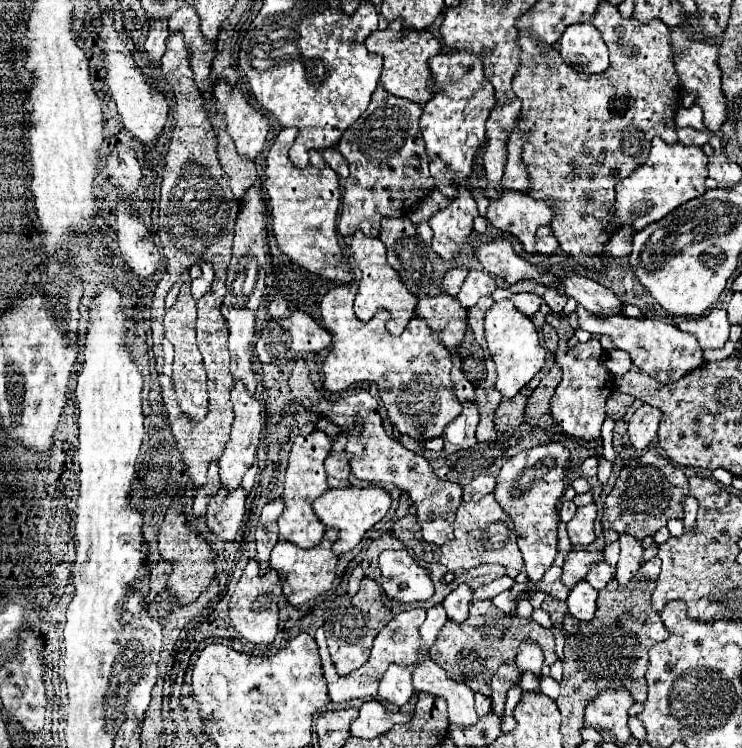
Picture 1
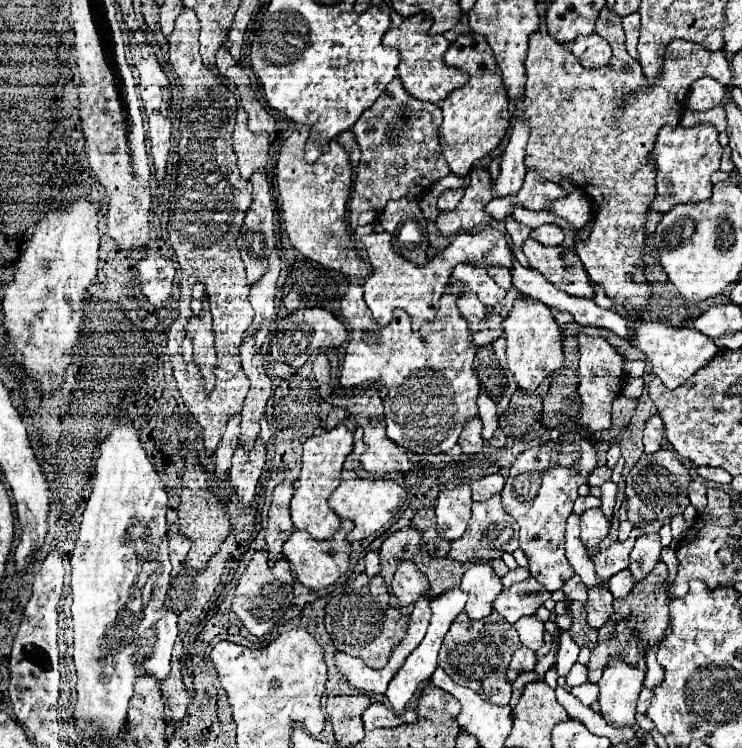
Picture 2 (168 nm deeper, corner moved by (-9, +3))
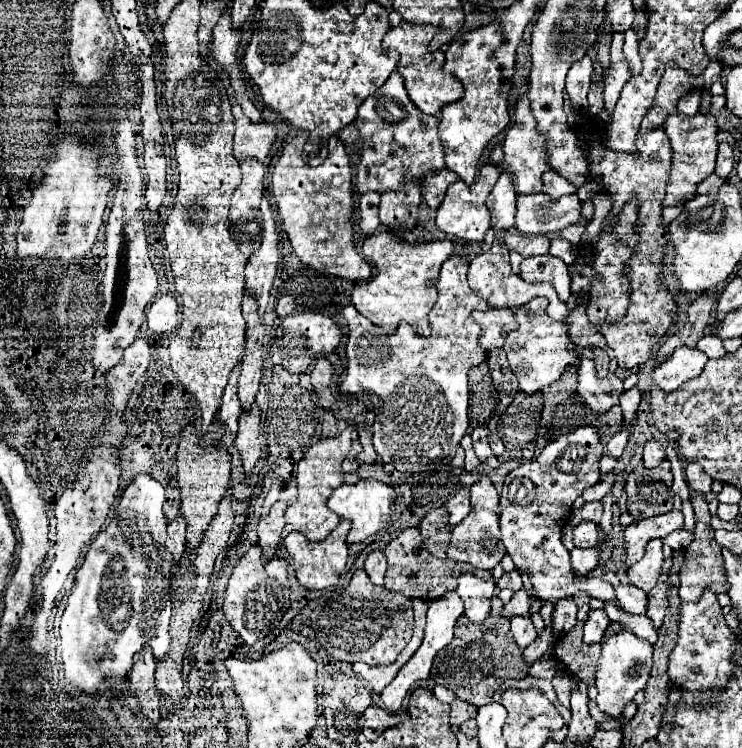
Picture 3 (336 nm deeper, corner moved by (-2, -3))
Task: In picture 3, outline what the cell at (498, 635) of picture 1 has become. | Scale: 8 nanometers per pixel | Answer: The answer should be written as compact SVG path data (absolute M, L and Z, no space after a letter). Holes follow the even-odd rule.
M498 591L492 598L491 614L481 624L473 624L467 616L461 616L455 626L455 638L449 646L439 650L433 662L431 670L431 682L447 686L455 692L459 700L465 700L473 706L483 706L493 702L495 690L501 688L501 684L509 678L519 680L529 674L531 664L525 662L523 650L515 646L515 640L511 638L509 620L503 618L504 603L498 597Z

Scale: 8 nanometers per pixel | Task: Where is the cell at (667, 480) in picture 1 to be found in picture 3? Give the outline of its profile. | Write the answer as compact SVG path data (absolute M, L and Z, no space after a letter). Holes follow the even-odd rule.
M663 460L657 468L635 468L625 484L627 508L635 520L665 514L673 508L673 474L669 460Z

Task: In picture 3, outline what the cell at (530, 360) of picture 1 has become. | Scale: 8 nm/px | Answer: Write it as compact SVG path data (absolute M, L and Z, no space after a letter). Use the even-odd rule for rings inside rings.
M533 298L527 306L521 306L515 312L519 328L507 336L507 342L503 346L511 370L519 380L519 388L525 394L539 392L541 388L553 384L553 380L559 380L559 376L567 366L579 366L581 362L577 346L569 338L569 324L549 320L549 316L545 314L547 306L549 306L547 298Z

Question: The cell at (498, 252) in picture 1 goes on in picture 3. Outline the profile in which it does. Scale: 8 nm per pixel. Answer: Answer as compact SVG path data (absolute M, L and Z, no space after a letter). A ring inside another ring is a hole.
M375 232L363 242L363 256L373 264L375 274L365 284L355 286L351 304L373 324L393 334L401 320L419 330L421 336L429 336L429 310L437 302L437 280L443 260L453 254L449 240L437 240L427 244L409 244L391 232Z

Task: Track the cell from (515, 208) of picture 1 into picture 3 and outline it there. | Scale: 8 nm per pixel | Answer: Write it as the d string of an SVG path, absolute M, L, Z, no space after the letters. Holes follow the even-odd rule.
M533 256L521 262L521 278L527 282L549 282L557 290L561 302L567 302L571 296L571 274L563 260L555 256Z

